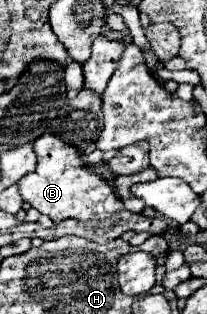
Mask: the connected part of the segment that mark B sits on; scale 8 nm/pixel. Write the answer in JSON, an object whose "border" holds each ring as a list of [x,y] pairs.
{"border":[[[44,134],[34,142],[34,152],[38,156],[38,168],[18,182],[20,194],[24,202],[28,202],[40,214],[50,216],[54,224],[66,218],[74,218],[80,222],[104,220],[124,210],[124,204],[116,198],[112,186],[98,174],[92,174],[92,170],[80,166],[82,154],[76,148],[68,146],[52,134]]]}

